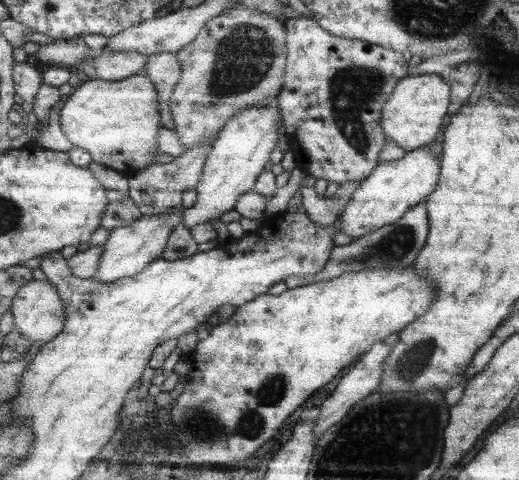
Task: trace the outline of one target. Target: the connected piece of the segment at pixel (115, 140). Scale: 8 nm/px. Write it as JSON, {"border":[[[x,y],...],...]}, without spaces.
{"border":[[[146,74],[131,76],[124,80],[118,80],[116,82],[105,81],[100,78],[96,79],[82,79],[82,81],[77,85],[71,95],[66,98],[66,104],[63,105],[61,111],[61,125],[64,132],[68,135],[68,138],[75,144],[76,147],[83,148],[87,151],[92,158],[92,161],[103,165],[104,167],[111,167],[112,170],[120,172],[122,169],[128,167],[128,170],[144,170],[150,166],[153,166],[156,158],[156,154],[160,152],[158,148],[158,134],[162,130],[162,116],[160,116],[160,92],[156,90],[156,83],[151,80]]]}

